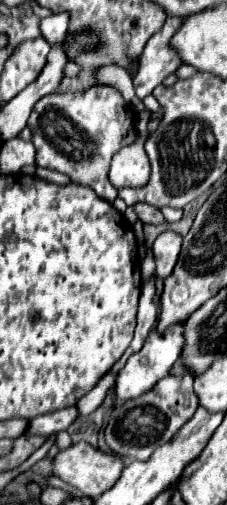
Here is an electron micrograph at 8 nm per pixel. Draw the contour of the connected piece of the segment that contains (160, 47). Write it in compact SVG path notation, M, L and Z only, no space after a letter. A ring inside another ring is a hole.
M176 16L166 18L160 32L156 32L144 46L140 56L140 70L134 76L134 88L138 98L146 98L152 90L164 82L166 76L174 74L184 62L180 62L176 50L170 46L172 36L184 24L186 16L176 20Z

